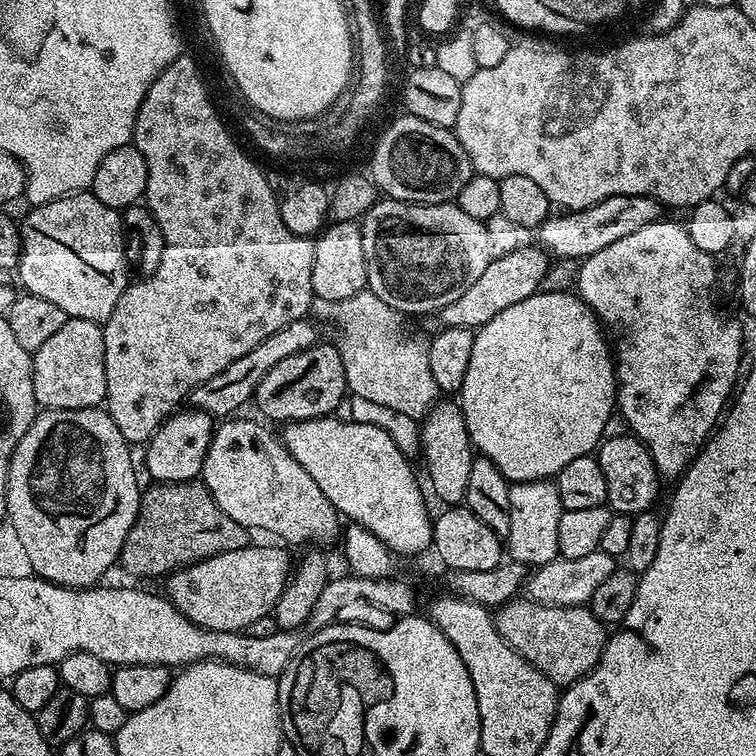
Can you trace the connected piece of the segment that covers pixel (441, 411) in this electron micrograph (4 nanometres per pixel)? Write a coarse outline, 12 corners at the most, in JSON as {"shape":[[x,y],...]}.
{"shape":[[444,398],[422,417],[432,492],[456,506],[474,459],[464,411]]}

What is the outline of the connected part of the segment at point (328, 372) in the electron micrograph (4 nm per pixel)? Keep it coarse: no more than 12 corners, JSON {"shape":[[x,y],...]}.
{"shape":[[339,347],[282,358],[256,387],[268,422],[333,415],[348,383]]}

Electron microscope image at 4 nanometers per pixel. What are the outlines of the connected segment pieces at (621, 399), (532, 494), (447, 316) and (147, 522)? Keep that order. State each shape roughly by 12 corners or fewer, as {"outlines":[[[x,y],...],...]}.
{"outlines":[[[661,218],[585,256],[619,415],[665,481],[716,431],[744,332]],[[555,483],[510,486],[506,552],[537,568],[559,557]],[[539,246],[493,256],[450,306],[446,328],[481,328],[541,291]],[[198,482],[151,485],[120,550],[165,577],[249,545]]]}

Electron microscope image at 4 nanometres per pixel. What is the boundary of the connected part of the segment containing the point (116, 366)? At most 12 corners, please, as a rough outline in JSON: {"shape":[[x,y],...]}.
{"shape":[[176,57],[132,144],[162,262],[103,321],[143,445],[312,307],[315,239]]}

